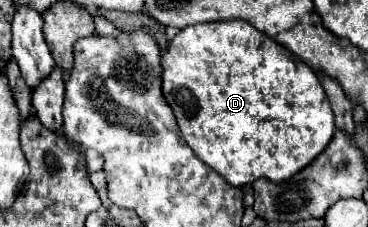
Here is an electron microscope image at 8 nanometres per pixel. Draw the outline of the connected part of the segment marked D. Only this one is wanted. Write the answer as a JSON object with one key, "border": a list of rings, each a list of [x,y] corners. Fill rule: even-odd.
{"border":[[[246,20],[206,22],[206,24],[194,24],[194,26],[180,30],[170,40],[166,54],[162,54],[162,92],[164,92],[168,106],[176,114],[176,120],[178,120],[178,126],[180,126],[180,132],[182,132],[182,138],[186,140],[186,144],[196,152],[196,156],[202,162],[206,162],[212,170],[222,174],[230,186],[246,186],[246,184],[252,184],[256,178],[268,178],[272,182],[288,180],[298,170],[308,166],[308,162],[312,162],[328,146],[328,142],[332,140],[332,134],[336,130],[330,102],[328,102],[314,70],[306,62],[302,62],[296,54],[292,54],[288,48],[284,48],[284,46],[276,44],[276,40],[268,38],[268,34],[260,34],[260,30],[250,26]]]}

